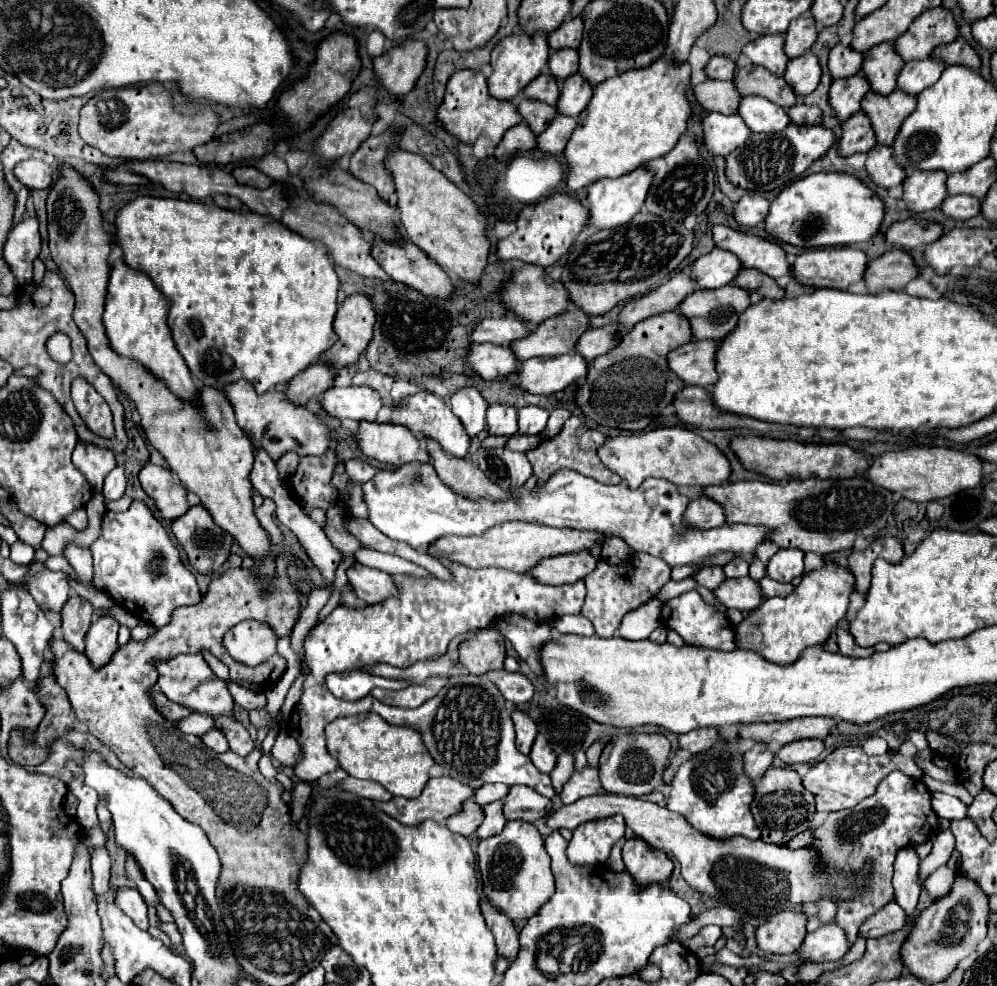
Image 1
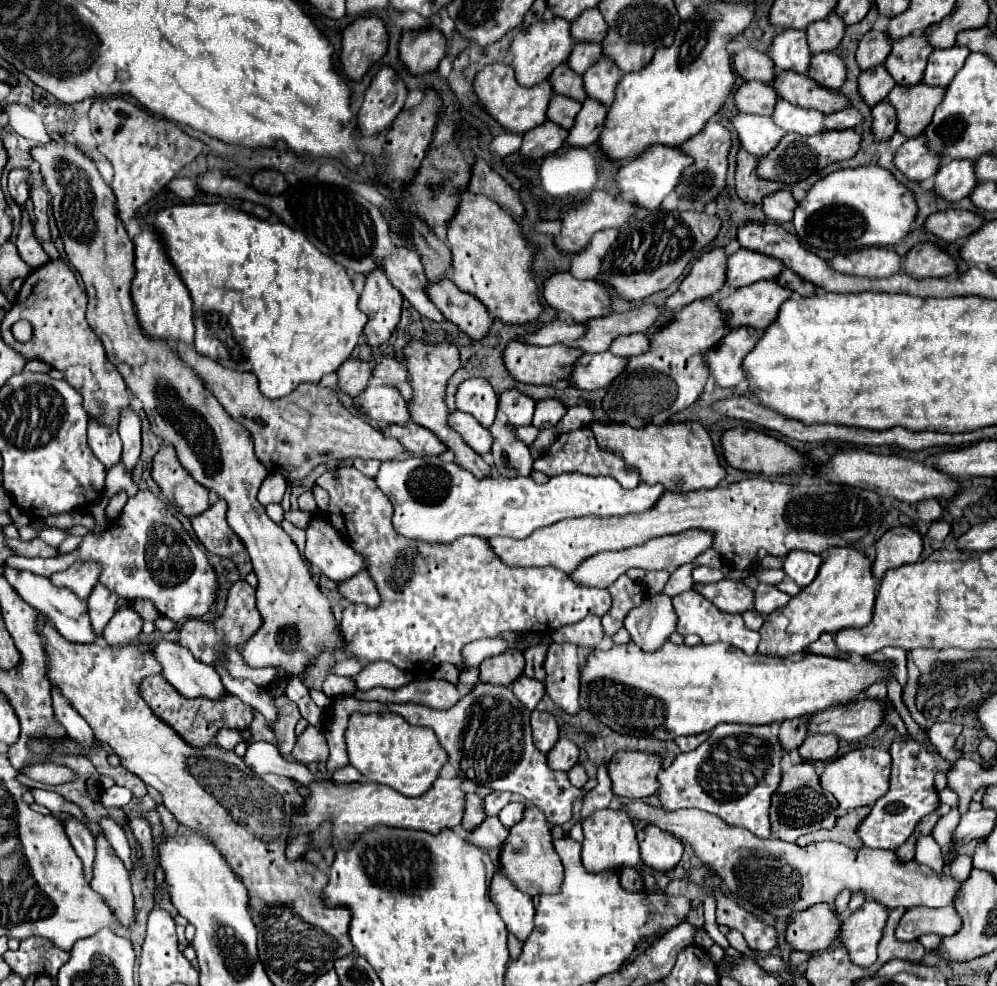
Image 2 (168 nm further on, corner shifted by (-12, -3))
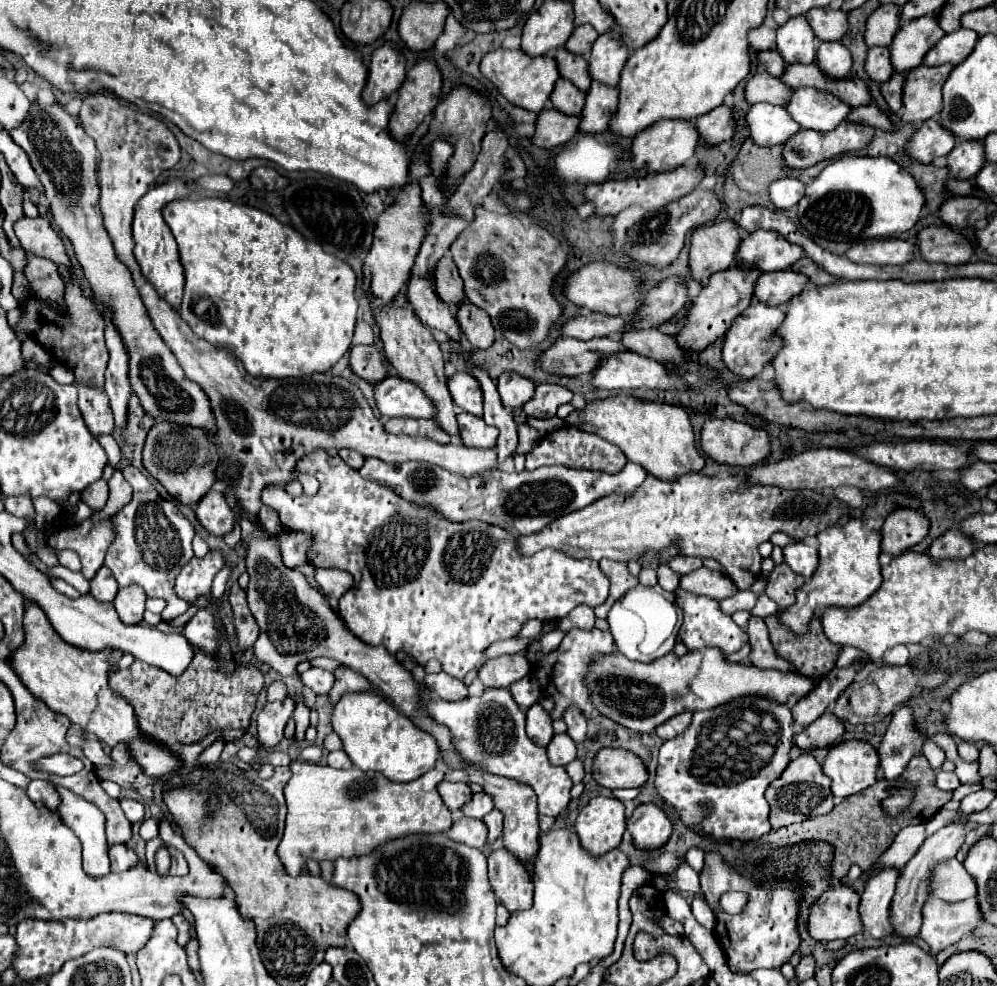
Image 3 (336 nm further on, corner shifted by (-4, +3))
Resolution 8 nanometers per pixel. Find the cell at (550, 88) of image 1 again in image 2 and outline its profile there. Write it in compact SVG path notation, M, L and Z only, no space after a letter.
M562 63L558 65L552 75L550 75L550 83L554 87L554 93L560 93L560 95L568 95L576 101L586 101L588 95L584 91L584 81L582 81L582 75L578 75L576 71L572 71L568 67L568 63Z

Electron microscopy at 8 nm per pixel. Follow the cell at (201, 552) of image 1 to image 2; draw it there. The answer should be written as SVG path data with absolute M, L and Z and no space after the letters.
M218 499L210 509L190 519L196 537L202 541L202 545L220 555L220 557L232 557L236 553L244 551L244 543L234 535L230 525L226 523L226 501Z

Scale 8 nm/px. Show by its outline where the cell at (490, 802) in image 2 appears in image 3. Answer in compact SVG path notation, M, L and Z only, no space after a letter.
M480 791L480 793L474 793L472 799L462 807L462 815L466 817L476 817L476 819L482 819L486 813L490 813L494 809L494 801L488 793Z

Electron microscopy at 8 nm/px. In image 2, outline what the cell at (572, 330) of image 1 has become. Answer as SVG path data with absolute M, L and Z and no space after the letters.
M646 303L626 313L612 313L604 319L592 319L588 321L588 335L584 335L584 339L580 339L576 347L586 353L608 351L612 341L620 335L646 333L658 321L660 313L662 309L658 305Z

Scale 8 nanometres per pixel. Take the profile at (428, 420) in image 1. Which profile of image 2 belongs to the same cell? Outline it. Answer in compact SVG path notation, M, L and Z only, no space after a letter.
M454 411L452 419L450 419L450 427L454 431L458 431L462 435L462 439L478 453L478 455L486 455L494 443L492 433L482 427L476 419L472 419L472 415L462 413L462 411Z

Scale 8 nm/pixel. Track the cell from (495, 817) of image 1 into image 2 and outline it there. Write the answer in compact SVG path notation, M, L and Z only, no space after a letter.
M486 817L480 827L472 829L466 837L466 841L470 841L472 845L476 847L482 847L482 849L496 849L504 843L508 835L508 829L502 827L502 823L498 821L498 817Z

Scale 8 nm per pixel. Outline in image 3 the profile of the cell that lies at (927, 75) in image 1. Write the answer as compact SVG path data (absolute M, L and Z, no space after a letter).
M958 29L950 35L944 35L924 57L924 65L940 67L940 65L958 65L962 63L976 45L978 35L970 29Z

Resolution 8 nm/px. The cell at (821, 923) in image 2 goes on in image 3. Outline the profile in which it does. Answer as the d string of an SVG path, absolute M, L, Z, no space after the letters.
M844 883L832 885L812 905L806 931L816 941L848 939L860 931L858 919L860 895Z

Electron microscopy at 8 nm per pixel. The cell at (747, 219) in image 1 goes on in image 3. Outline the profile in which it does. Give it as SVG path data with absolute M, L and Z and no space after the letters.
M780 179L774 181L770 187L770 203L780 209L792 209L798 205L798 201L804 197L804 183L802 181L794 181L794 179Z

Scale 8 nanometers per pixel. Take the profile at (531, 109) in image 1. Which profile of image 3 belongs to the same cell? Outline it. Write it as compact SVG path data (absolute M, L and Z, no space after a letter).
M558 79L554 85L554 91L550 95L550 101L554 105L554 109L558 109L560 113L566 115L580 115L582 107L584 107L584 93L580 93L580 89L576 89L570 81L566 79Z

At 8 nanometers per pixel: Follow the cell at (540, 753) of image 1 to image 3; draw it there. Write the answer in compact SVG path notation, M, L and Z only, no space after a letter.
M566 733L554 735L548 745L548 759L552 765L568 765L570 761L574 761L576 759L574 741Z

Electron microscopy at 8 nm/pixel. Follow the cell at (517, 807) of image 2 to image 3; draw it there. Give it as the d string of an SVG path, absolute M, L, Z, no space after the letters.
M492 809L482 821L486 823L488 827L488 843L492 843L494 839L498 839L502 835L502 819L504 815L498 811L498 809Z

